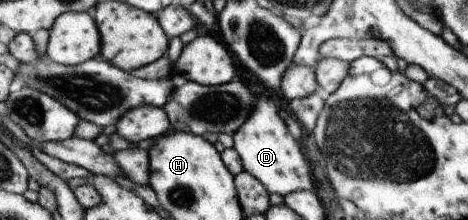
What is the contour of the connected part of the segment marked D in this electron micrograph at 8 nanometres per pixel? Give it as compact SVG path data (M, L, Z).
M255 95L255 109L235 133L233 141L233 147L241 155L245 170L259 179L270 193L277 193L284 198L295 191L311 191L315 187L307 159L299 149L299 141L287 127L277 105L270 99Z

